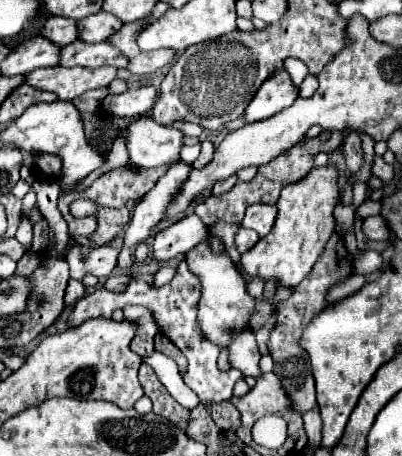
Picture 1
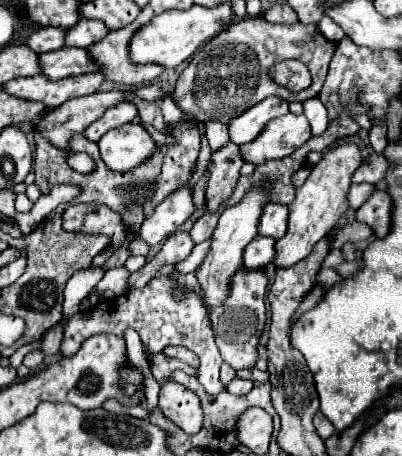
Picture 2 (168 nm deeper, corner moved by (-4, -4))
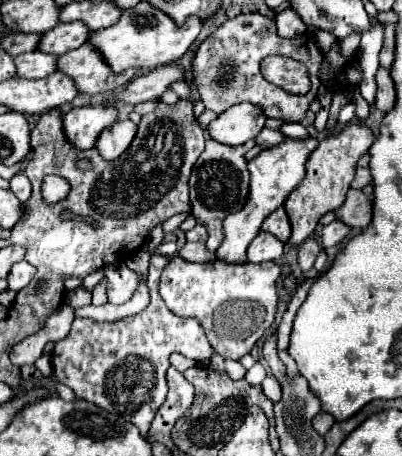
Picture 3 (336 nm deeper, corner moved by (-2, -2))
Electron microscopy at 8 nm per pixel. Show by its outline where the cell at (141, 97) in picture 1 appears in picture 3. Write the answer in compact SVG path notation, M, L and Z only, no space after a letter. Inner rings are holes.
M74 107L62 117L62 129L74 149L92 149L102 129L116 121L114 107Z

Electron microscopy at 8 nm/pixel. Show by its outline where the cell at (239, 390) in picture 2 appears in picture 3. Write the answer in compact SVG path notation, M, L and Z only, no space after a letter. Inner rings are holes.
M224 359L224 363L226 363L226 373L230 375L230 379L234 379L234 381L240 381L240 379L244 379L244 375L246 375L246 369L238 363L238 361L232 361L232 359Z

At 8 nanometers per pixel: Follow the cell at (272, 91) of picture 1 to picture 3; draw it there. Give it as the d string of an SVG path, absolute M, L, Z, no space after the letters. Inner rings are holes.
M240 103L226 113L218 115L208 127L210 139L224 143L224 145L242 145L248 139L256 139L260 129L264 127L266 117L262 117L260 109L254 109L250 103Z

